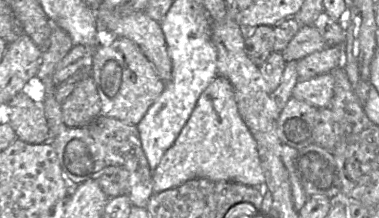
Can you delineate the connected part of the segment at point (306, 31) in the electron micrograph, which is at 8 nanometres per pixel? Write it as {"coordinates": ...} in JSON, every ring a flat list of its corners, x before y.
{"coordinates":[[313,25,302,26,281,54,286,62,298,61,328,47,329,44]]}

